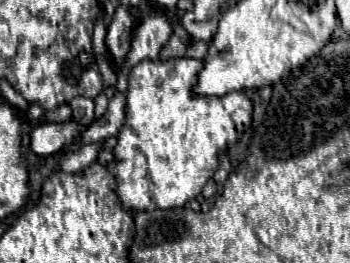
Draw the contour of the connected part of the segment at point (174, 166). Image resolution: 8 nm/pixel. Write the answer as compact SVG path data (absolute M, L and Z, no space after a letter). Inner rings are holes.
M180 57L168 61L144 59L134 65L128 75L126 91L126 121L118 133L118 143L112 149L114 159L108 163L108 171L116 179L116 195L124 211L152 211L184 207L190 199L198 197L206 181L212 177L218 165L218 153L236 143L238 137L252 121L252 101L244 91L228 93L224 97L194 97L192 83L202 69L202 61Z

